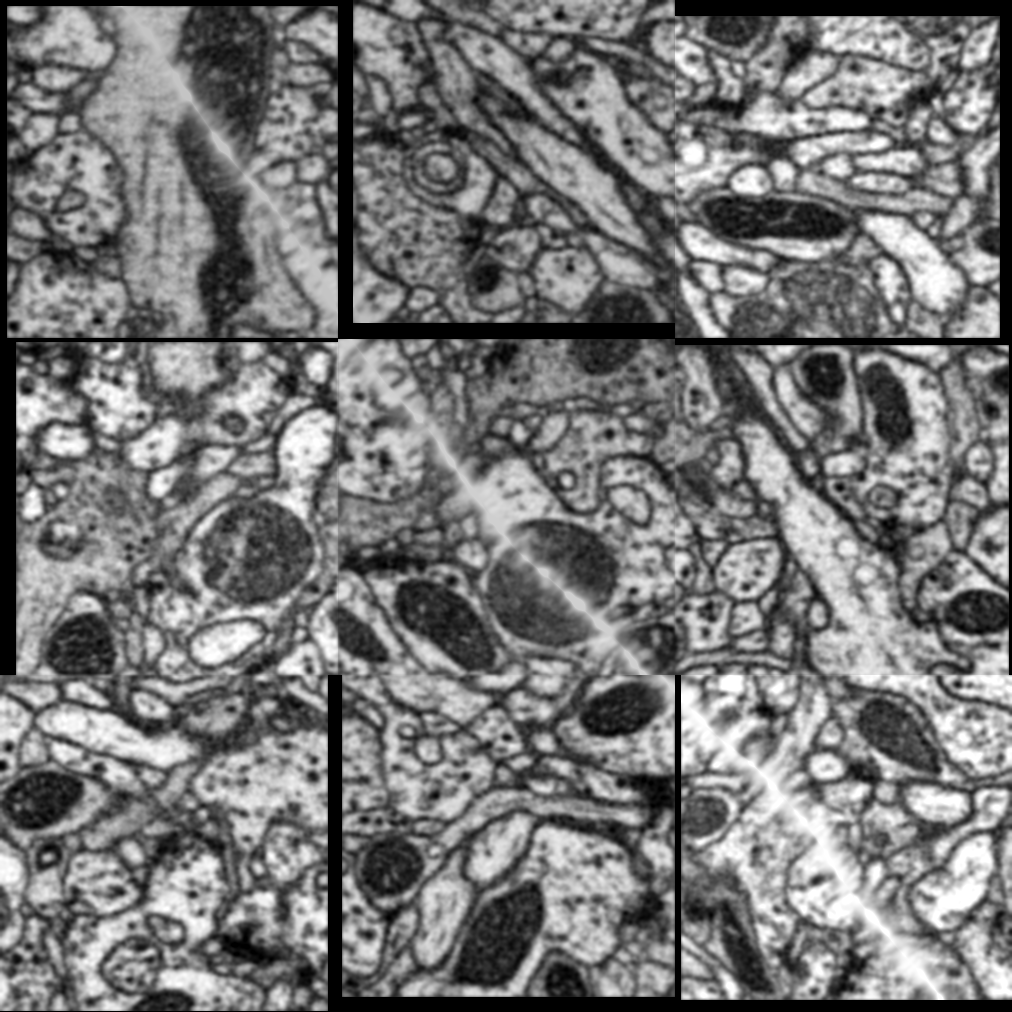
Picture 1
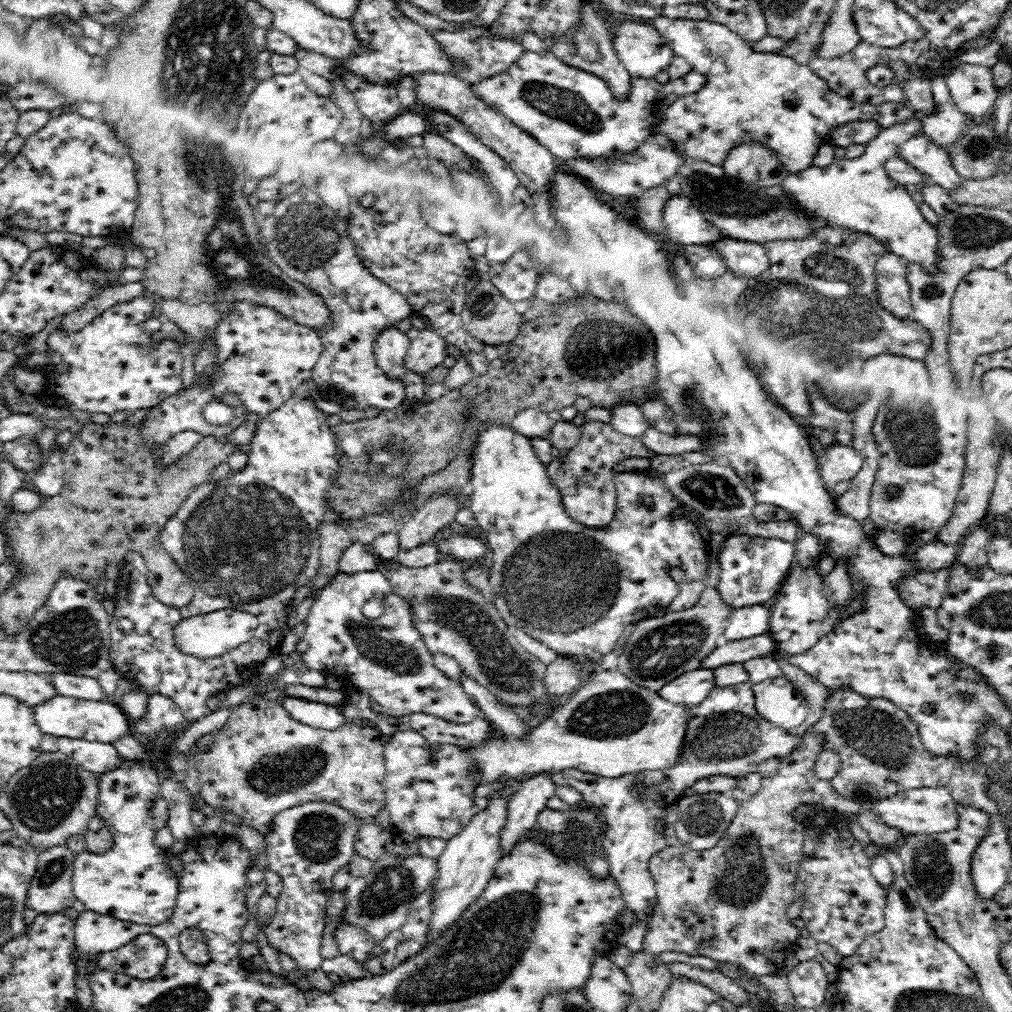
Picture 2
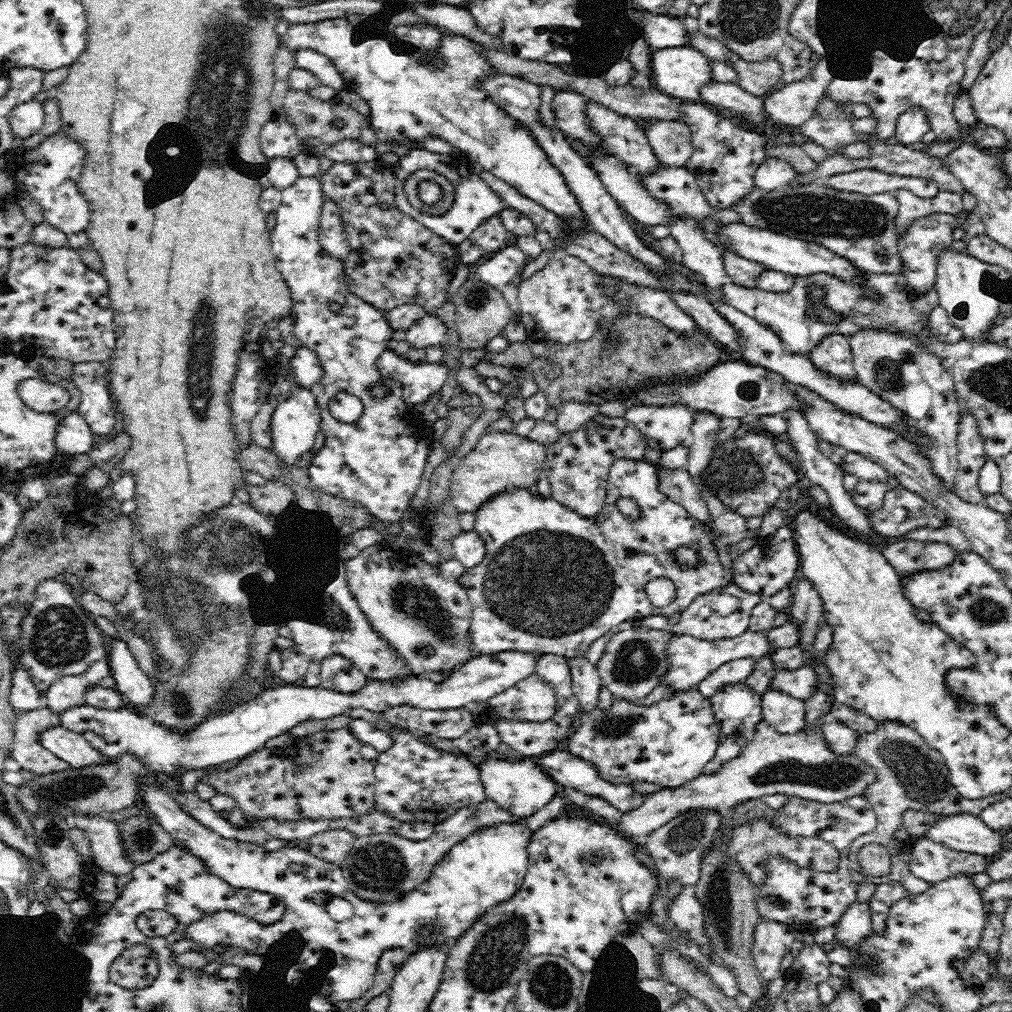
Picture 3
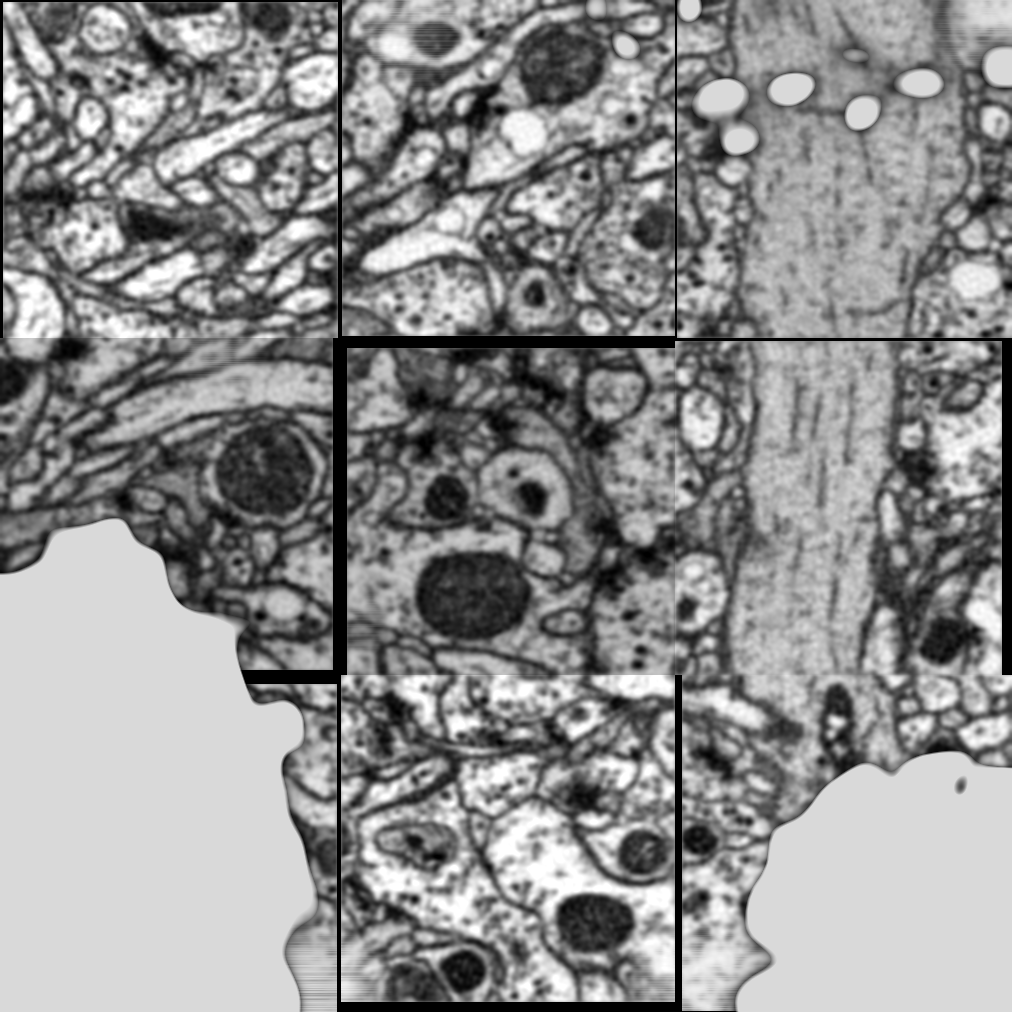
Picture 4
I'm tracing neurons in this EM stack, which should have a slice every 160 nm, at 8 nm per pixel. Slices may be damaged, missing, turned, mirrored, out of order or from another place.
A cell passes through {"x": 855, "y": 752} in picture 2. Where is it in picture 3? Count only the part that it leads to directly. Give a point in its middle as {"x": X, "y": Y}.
{"x": 911, "y": 776}

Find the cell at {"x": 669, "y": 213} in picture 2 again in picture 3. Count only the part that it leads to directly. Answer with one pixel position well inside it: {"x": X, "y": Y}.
{"x": 795, "y": 257}

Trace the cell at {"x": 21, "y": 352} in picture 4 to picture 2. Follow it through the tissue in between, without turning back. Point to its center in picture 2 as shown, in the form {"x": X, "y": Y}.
{"x": 857, "y": 194}

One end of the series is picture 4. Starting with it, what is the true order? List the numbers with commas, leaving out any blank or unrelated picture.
4, 3, 1, 2

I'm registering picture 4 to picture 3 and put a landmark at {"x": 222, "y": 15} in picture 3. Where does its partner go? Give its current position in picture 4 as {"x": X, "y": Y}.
{"x": 791, "y": 15}

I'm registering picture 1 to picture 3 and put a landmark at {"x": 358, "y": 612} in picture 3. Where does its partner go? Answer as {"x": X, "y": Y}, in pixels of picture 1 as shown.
{"x": 363, "y": 619}

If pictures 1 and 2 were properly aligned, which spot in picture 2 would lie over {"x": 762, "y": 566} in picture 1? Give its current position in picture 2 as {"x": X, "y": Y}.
{"x": 777, "y": 568}

